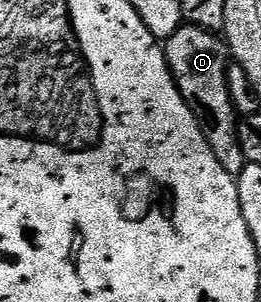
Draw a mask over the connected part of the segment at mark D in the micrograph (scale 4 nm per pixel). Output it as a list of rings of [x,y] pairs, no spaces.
[[[180,26],[165,42],[167,64],[171,67],[171,77],[185,98],[189,110],[197,118],[203,136],[209,142],[217,162],[225,166],[229,175],[238,178],[242,174],[245,161],[239,145],[237,113],[227,89],[229,49],[214,32],[203,28]]]

